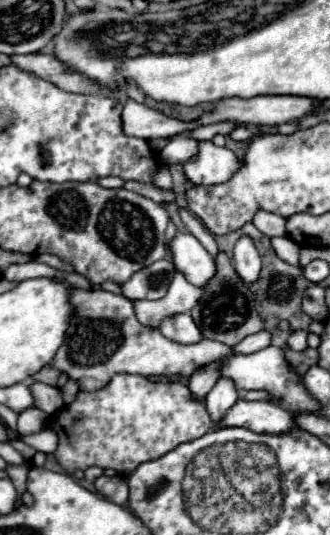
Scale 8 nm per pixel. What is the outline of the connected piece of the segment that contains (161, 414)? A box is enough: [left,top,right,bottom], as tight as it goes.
[50,375,214,475]

